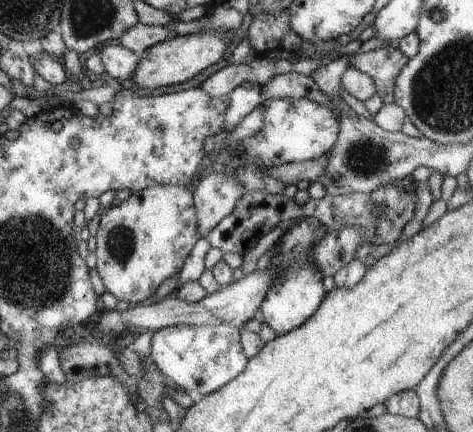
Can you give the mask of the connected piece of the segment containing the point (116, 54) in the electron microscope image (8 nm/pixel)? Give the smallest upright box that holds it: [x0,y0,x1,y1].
[97,42,140,84]

